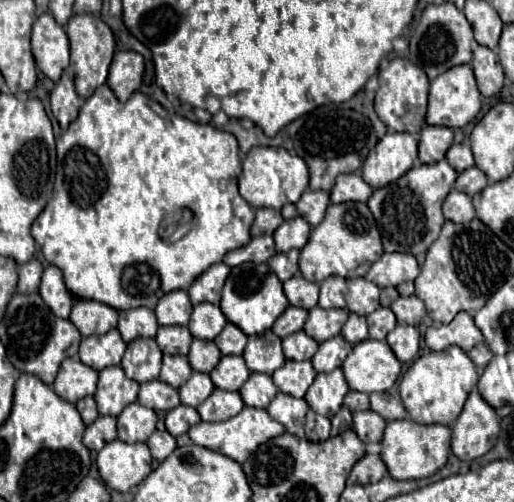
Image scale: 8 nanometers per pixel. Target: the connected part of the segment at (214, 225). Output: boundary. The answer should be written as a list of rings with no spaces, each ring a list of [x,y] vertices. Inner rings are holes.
[[[108,85],[98,87],[98,91],[94,91],[92,97],[88,97],[80,109],[80,115],[70,123],[70,127],[64,131],[64,135],[58,139],[58,171],[56,171],[56,183],[54,183],[54,195],[48,201],[48,205],[44,207],[44,211],[36,217],[36,221],[32,223],[32,237],[42,245],[42,253],[44,257],[56,265],[66,279],[66,287],[72,295],[80,297],[80,299],[92,299],[92,301],[100,301],[106,303],[118,311],[122,309],[132,309],[132,307],[150,307],[154,309],[158,299],[164,293],[170,293],[174,289],[188,289],[190,283],[202,273],[206,271],[206,267],[220,263],[222,257],[228,251],[234,251],[238,247],[244,247],[250,241],[250,225],[254,221],[254,209],[246,205],[246,201],[240,197],[238,187],[236,187],[236,177],[238,177],[238,167],[240,159],[238,159],[238,141],[232,133],[226,131],[218,131],[212,125],[200,125],[194,123],[186,117],[168,113],[160,103],[152,101],[150,97],[142,95],[140,91],[136,91],[126,103],[120,103],[112,89]],[[188,207],[194,213],[194,227],[190,233],[186,233],[180,241],[176,243],[166,243],[160,239],[158,235],[158,225],[162,221],[162,217],[174,209],[182,209]]]

